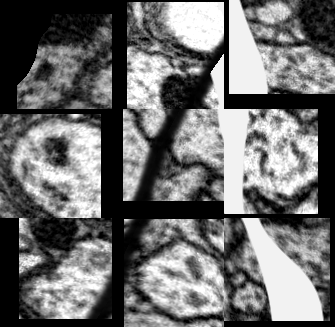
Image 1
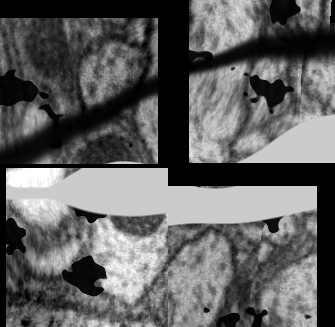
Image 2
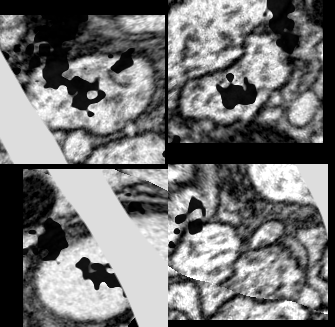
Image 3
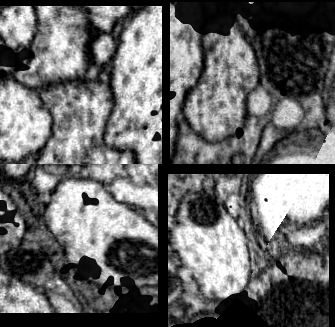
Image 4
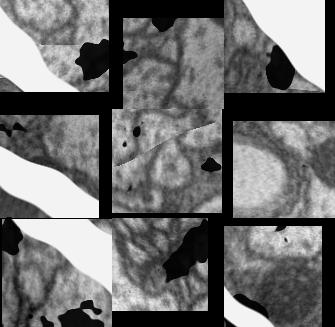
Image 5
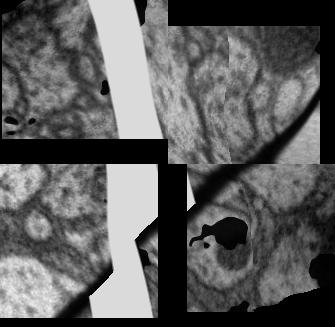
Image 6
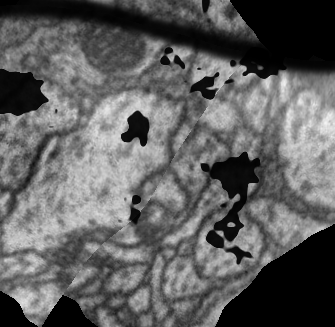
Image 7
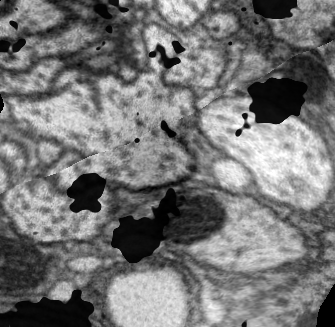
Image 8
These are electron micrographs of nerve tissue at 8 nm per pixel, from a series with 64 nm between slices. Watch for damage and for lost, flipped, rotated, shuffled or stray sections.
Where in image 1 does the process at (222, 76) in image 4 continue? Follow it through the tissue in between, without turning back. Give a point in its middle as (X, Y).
(304, 70)

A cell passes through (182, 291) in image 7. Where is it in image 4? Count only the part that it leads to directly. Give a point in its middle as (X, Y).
(16, 25)

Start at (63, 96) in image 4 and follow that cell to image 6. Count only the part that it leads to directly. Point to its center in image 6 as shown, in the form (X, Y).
(81, 190)

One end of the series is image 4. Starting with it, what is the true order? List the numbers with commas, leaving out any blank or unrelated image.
4, 6, 1, 3, 8, 5, 2, 7

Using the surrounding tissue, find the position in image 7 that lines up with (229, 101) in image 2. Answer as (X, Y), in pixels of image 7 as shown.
(138, 167)

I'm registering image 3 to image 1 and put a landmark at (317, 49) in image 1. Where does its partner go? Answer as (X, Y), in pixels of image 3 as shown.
(242, 121)

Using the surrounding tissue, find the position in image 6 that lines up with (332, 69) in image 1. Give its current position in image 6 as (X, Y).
(238, 47)

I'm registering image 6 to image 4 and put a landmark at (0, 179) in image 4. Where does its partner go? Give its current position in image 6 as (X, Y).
(32, 249)

